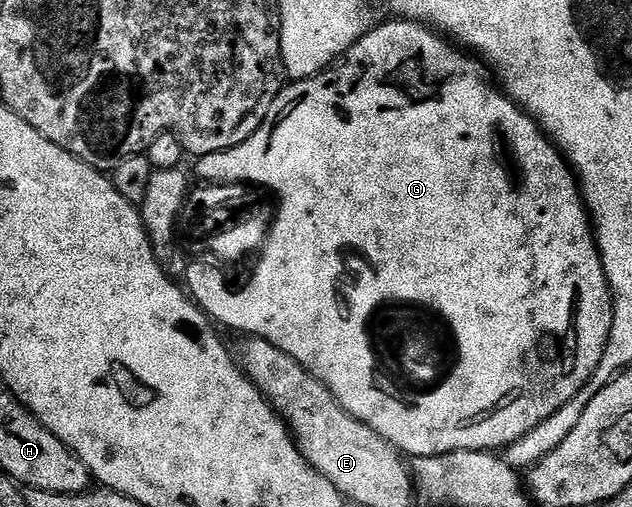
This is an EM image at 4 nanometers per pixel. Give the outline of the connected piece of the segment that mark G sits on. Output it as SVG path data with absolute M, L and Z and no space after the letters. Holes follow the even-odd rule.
M396 17L394 21L383 22L380 26L379 23L372 25L366 34L362 34L347 49L342 58L324 70L322 74L315 74L311 78L301 78L284 85L273 100L265 120L259 125L257 132L253 132L253 136L249 136L249 140L228 150L204 154L196 161L199 163L196 164L195 170L204 178L202 180L204 183L223 184L227 189L227 206L223 206L223 210L215 210L215 214L211 214L211 222L207 222L207 230L211 230L211 242L207 242L207 254L203 254L203 258L192 257L190 259L185 275L185 289L195 305L201 307L207 313L208 318L218 323L220 327L228 326L231 330L240 330L243 336L263 338L269 344L281 348L281 352L293 356L293 360L297 360L297 364L305 367L314 378L321 380L321 384L325 384L325 388L329 388L329 392L333 392L335 399L343 405L348 413L362 424L373 428L373 431L379 433L404 455L417 459L448 454L454 450L499 452L511 446L521 436L525 436L525 432L537 428L537 424L549 420L549 416L553 416L553 412L557 412L557 408L569 404L569 400L573 400L580 388L593 376L593 372L601 364L601 356L605 352L609 332L613 328L611 289L607 283L605 268L601 264L599 246L595 243L595 231L587 213L587 205L583 203L583 191L579 189L579 179L575 177L570 162L560 154L558 146L544 134L527 111L521 109L513 98L507 97L494 81L489 80L484 67L470 53L464 52L458 45L448 41L440 31L425 26L422 22L413 22L400 17ZM239 177L247 177L247 182L251 182L251 194L243 194L243 186L239 186ZM255 182L259 182L259 186L269 184L273 200L270 198L263 202L263 198L259 198L259 194L255 194ZM227 234L235 234L235 238L239 238L239 246L258 247L259 257L254 268L255 283L240 282L240 280L227 282L227 278L239 279L244 274L242 270L235 270L235 274L231 274L231 266L227 266L227 262L231 262L231 250L227 250L227 246L223 246L223 242L227 242Z

